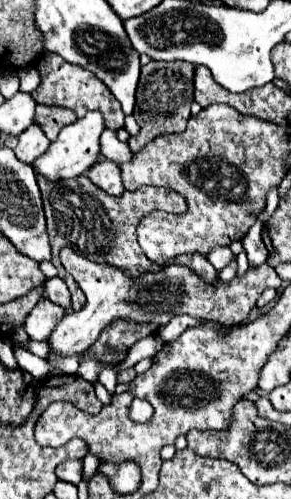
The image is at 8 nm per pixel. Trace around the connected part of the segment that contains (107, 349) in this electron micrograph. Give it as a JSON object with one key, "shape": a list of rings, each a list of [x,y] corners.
{"shape":[[[112,321],[104,333],[96,339],[92,349],[88,349],[80,361],[78,377],[96,383],[98,381],[98,366],[122,362],[128,350],[138,339],[154,335],[156,325],[136,325],[136,321]]]}

